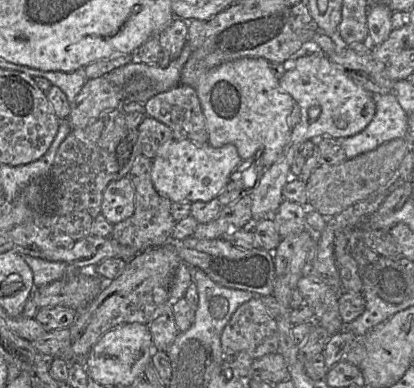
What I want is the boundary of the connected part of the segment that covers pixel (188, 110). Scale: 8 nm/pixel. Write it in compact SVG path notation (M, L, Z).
M179 84L149 98L145 109L146 116L172 130L173 139L208 143L206 118L195 88Z

